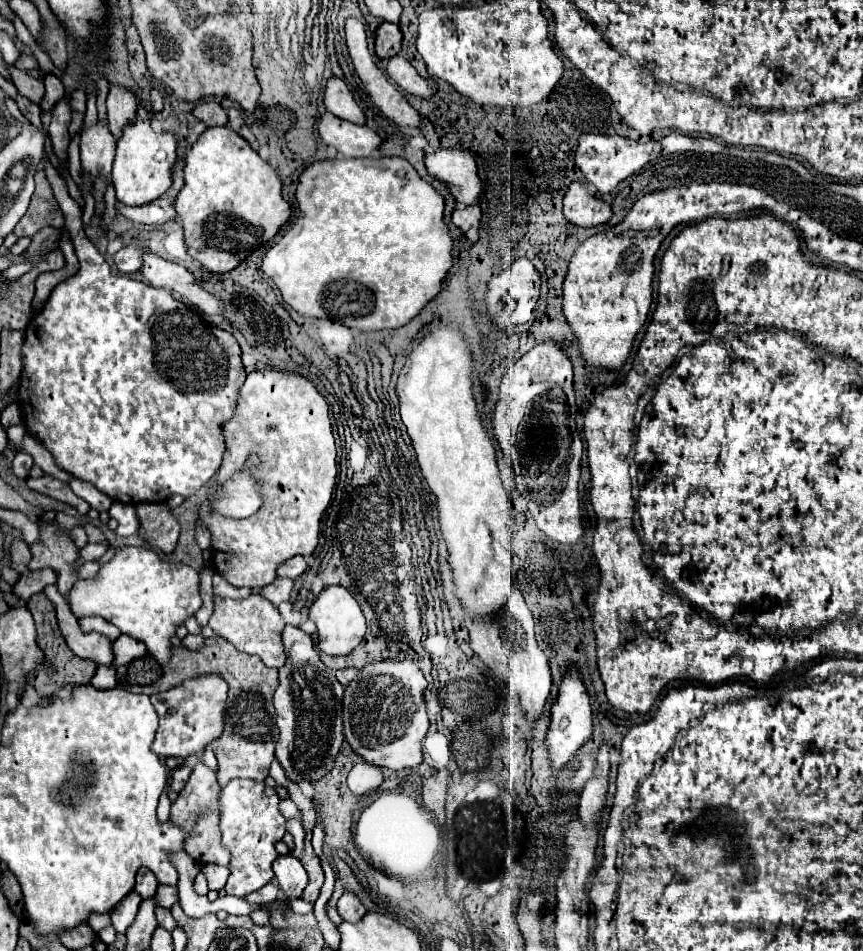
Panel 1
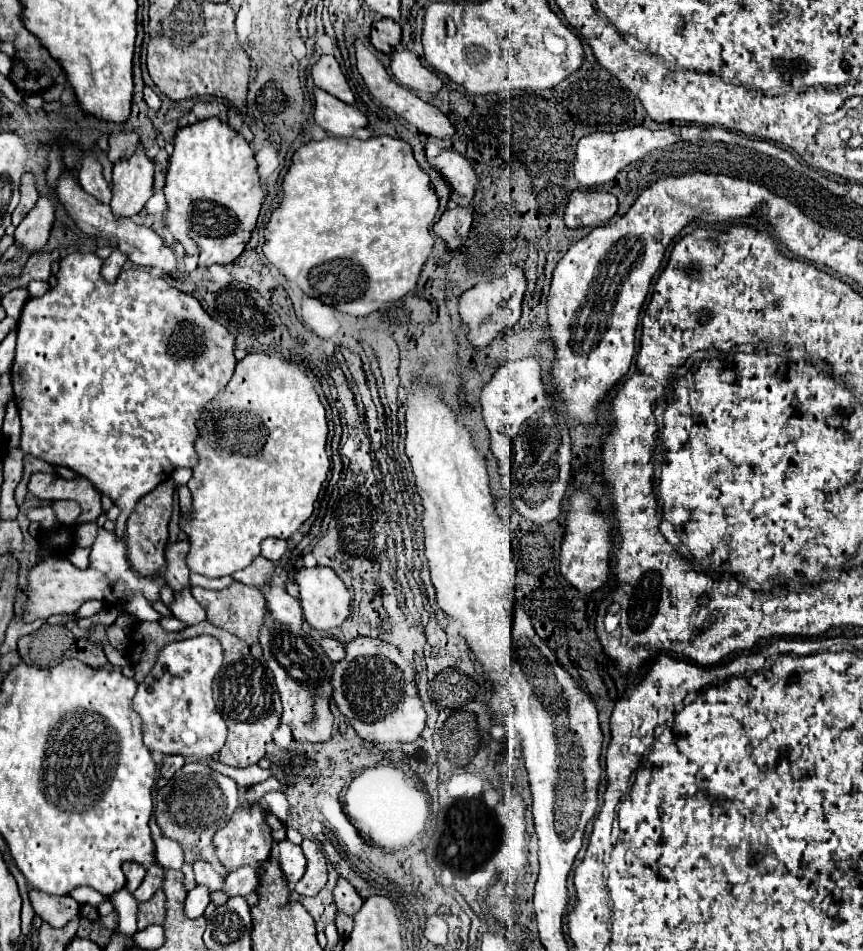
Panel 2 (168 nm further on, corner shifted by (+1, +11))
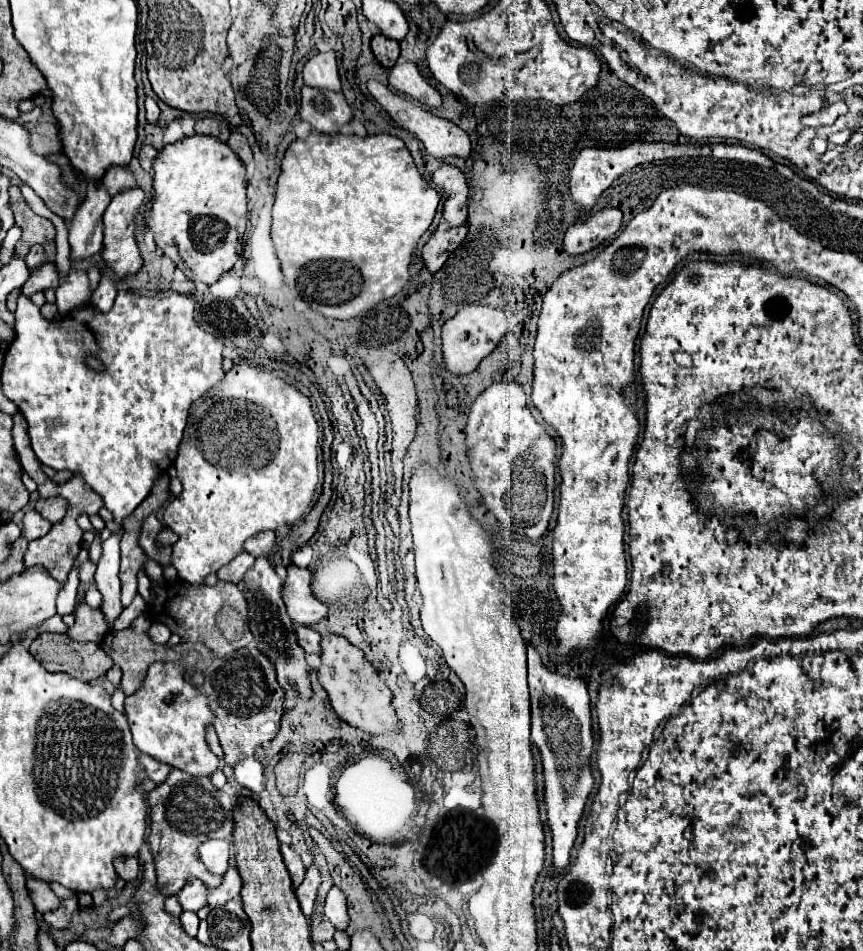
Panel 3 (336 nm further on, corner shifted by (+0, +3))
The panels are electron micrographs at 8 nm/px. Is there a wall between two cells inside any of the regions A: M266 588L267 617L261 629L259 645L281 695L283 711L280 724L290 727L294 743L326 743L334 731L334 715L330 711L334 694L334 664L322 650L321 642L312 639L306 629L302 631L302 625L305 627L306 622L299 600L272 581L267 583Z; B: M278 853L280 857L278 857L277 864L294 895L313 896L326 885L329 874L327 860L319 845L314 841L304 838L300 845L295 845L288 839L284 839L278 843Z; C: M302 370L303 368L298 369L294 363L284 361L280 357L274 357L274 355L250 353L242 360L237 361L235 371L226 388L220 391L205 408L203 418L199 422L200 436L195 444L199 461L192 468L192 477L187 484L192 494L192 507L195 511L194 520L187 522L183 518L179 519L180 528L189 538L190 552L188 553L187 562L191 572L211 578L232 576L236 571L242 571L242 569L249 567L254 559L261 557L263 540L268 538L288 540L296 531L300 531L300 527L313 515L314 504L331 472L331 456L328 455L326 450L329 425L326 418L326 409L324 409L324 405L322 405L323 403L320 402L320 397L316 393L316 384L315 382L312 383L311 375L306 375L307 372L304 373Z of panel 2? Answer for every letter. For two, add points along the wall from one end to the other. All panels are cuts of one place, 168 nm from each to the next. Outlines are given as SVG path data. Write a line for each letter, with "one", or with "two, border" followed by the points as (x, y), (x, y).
A: one
B: two, border (300, 845), (306, 860), (306, 868), (293, 889)
C: one

